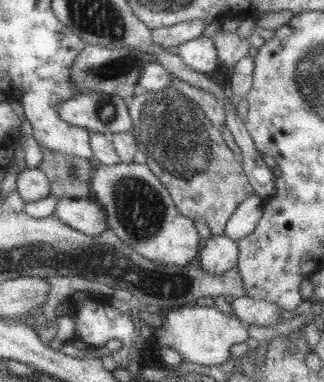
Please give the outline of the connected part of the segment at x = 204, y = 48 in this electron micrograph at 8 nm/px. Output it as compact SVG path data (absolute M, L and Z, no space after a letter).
M200 36L177 47L181 62L193 71L209 75L219 65L212 38Z

